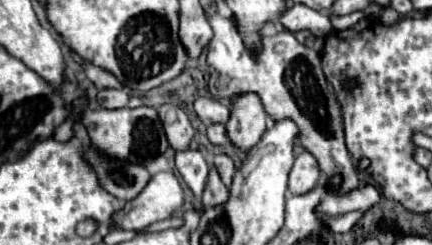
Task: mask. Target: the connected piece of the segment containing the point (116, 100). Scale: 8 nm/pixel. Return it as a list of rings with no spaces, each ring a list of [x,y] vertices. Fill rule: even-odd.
[[[101,89],[97,93],[97,103],[101,107],[117,109],[117,107],[125,107],[127,101],[129,101],[129,93],[123,89]]]

